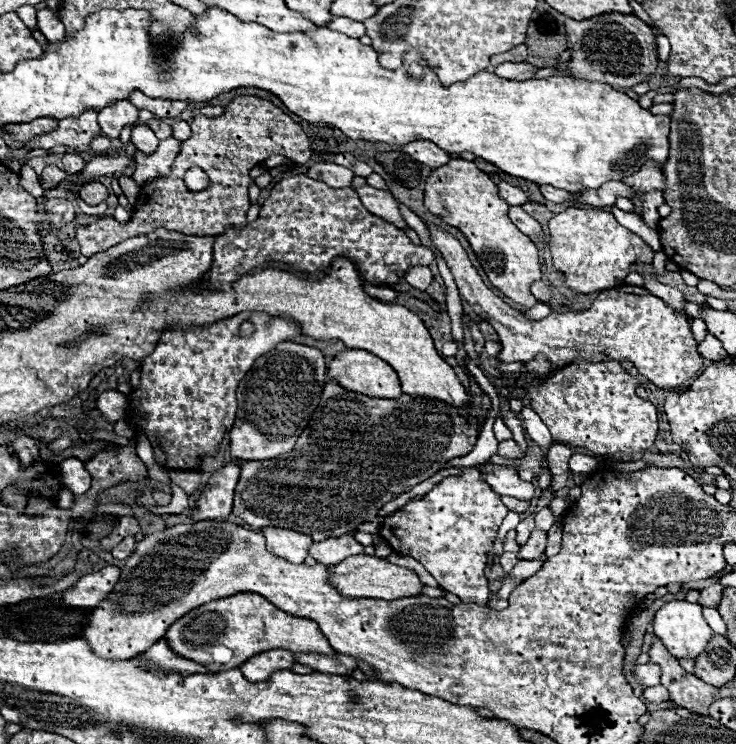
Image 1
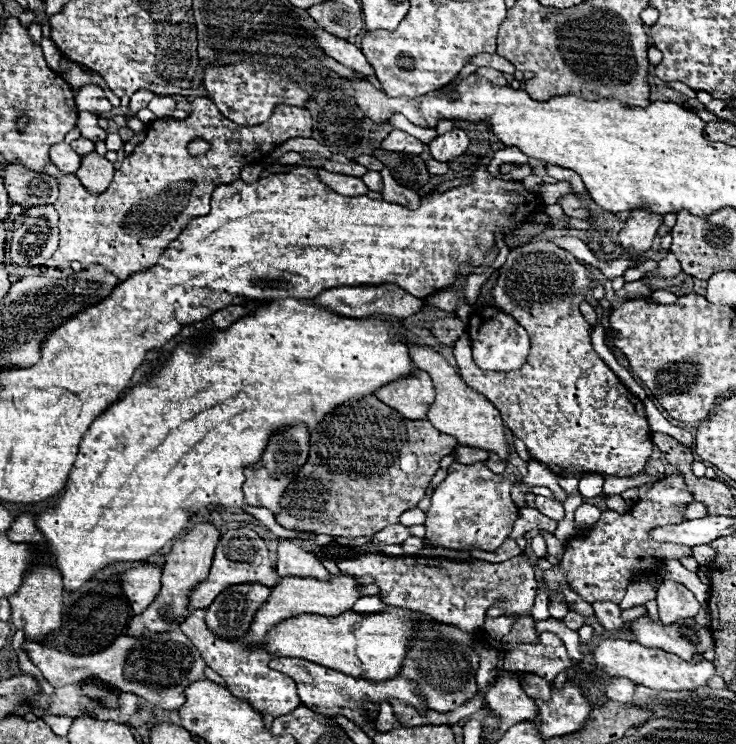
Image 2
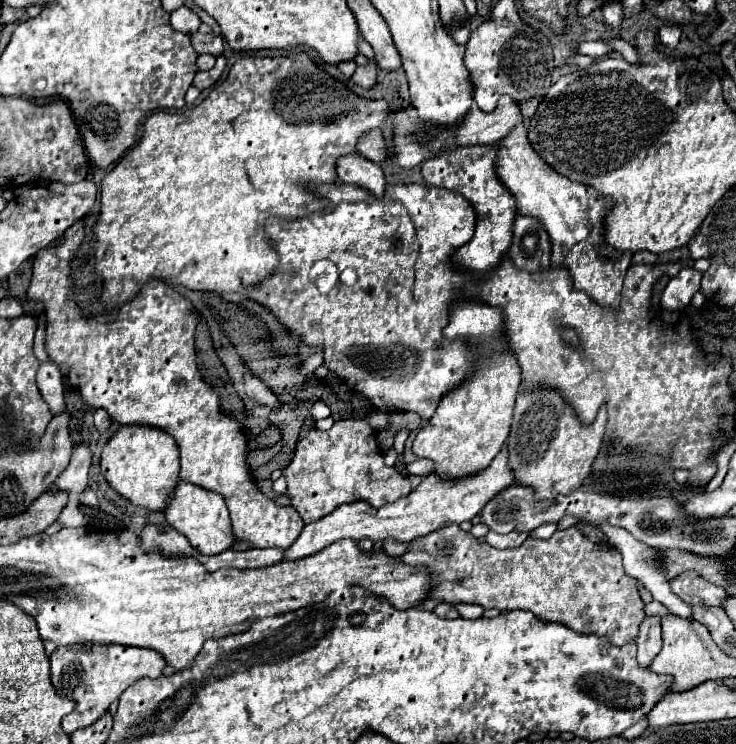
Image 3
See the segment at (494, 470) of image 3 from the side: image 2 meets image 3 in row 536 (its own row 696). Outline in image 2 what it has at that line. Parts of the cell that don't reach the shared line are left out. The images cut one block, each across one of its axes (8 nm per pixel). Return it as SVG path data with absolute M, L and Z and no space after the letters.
M272 658L268 662L268 666L272 670L282 672L284 676L288 676L296 682L296 688L298 688L296 692L298 692L298 698L302 700L304 706L308 706L316 714L324 714L324 716L342 714L342 716L350 718L352 722L356 722L358 726L364 724L364 710L362 710L364 698L370 698L374 704L380 704L380 700L400 698L404 702L414 704L418 710L428 710L426 704L422 702L422 698L416 694L416 686L412 686L414 682L410 682L402 676L386 680L386 682L370 682L370 680L360 680L360 678L346 676L346 674L330 670L326 666L318 666L314 662L306 662L302 658Z

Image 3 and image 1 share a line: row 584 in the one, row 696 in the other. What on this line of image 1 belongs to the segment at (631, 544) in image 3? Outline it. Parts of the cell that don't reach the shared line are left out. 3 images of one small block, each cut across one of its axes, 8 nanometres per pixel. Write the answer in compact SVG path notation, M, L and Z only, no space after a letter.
M652 686L644 690L644 698L650 702L666 702L668 700L668 690L664 686Z

